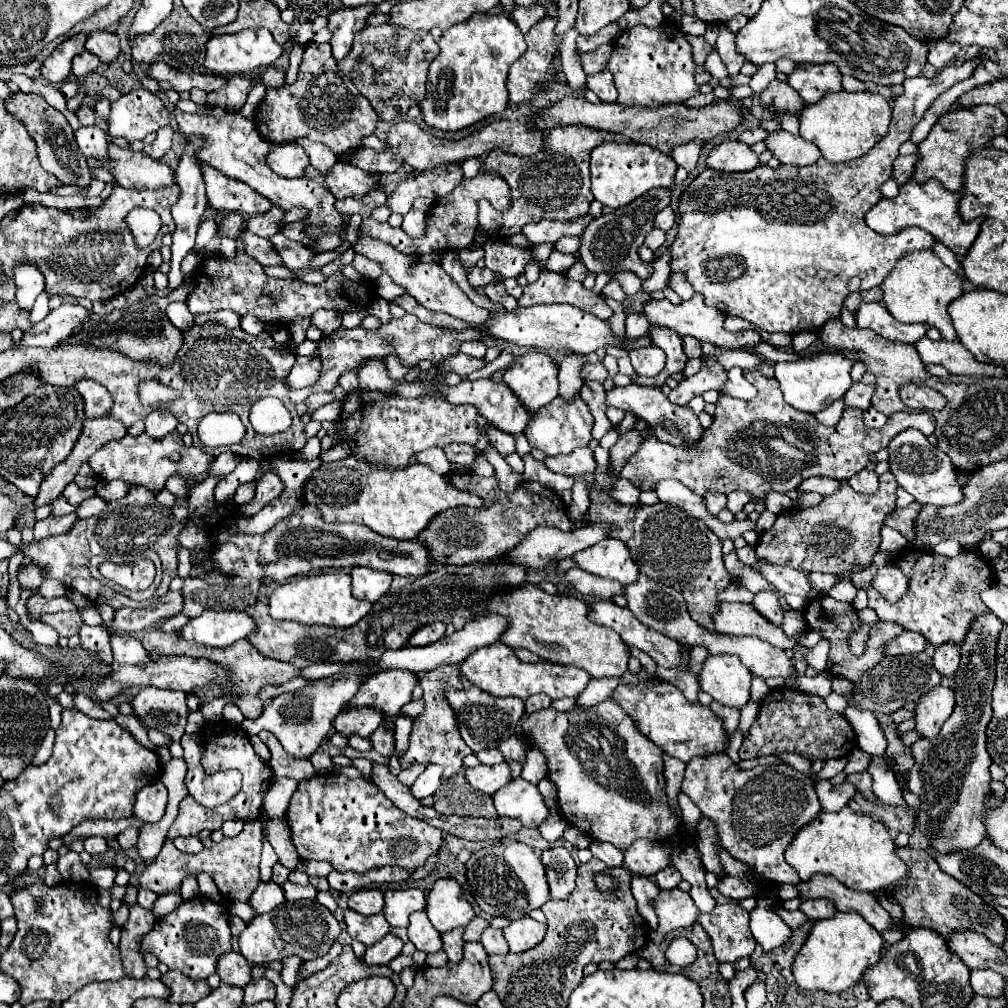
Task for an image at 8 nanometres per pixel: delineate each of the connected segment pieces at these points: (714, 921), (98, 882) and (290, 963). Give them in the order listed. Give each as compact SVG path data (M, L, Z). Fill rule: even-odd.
M738 904L716 906L710 914L700 914L698 922L710 934L718 962L736 962L752 954L756 940L748 928L750 914Z
M110 866L90 868L90 882L92 882L98 890L112 888L112 886L114 886L114 878L116 878L116 870L112 870Z
M288 958L288 960L282 960L282 964L284 964L284 968L282 968L282 982L286 984L286 986L296 986L296 978L298 978L298 966L300 966L300 958Z

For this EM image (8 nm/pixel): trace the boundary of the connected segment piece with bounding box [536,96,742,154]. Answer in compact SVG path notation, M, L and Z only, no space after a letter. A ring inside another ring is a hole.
M562 98L562 102L546 108L544 116L536 120L538 128L552 128L556 124L582 124L582 126L592 126L608 132L620 132L632 142L648 144L664 154L670 154L672 146L676 144L686 144L690 140L700 138L702 142L708 142L724 132L730 132L738 126L742 120L740 110L732 106L730 102L714 102L710 106L704 106L700 110L690 110L682 104L670 106L670 108L624 108L620 104L608 104L608 102L598 102L592 104L586 98Z

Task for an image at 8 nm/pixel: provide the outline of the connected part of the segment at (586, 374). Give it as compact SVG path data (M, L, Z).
M596 362L596 364L586 364L582 368L582 378L588 382L588 380L596 380L596 382L604 382L608 378L608 370L602 366L602 362Z

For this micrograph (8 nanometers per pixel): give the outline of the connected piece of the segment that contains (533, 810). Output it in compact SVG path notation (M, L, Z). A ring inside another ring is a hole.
M514 778L508 788L496 792L492 798L500 816L516 818L526 828L538 828L548 818L542 794L534 784L522 778Z

